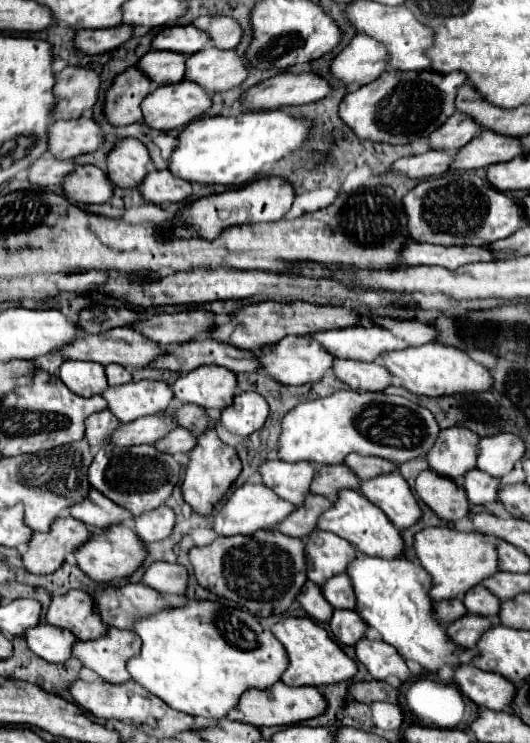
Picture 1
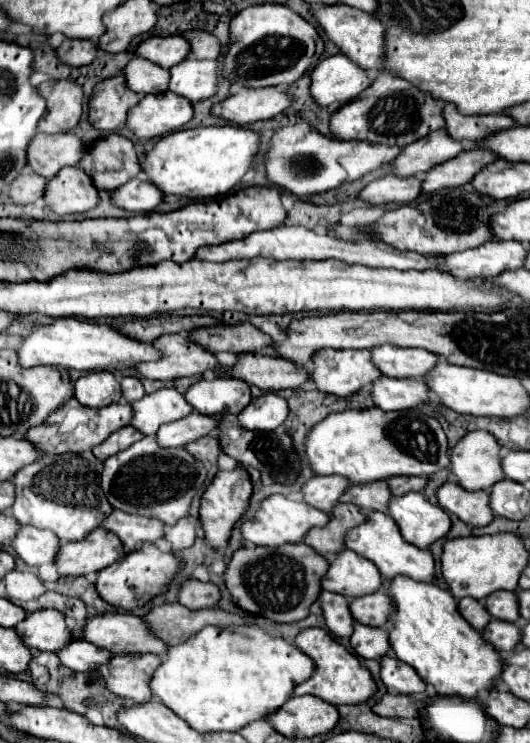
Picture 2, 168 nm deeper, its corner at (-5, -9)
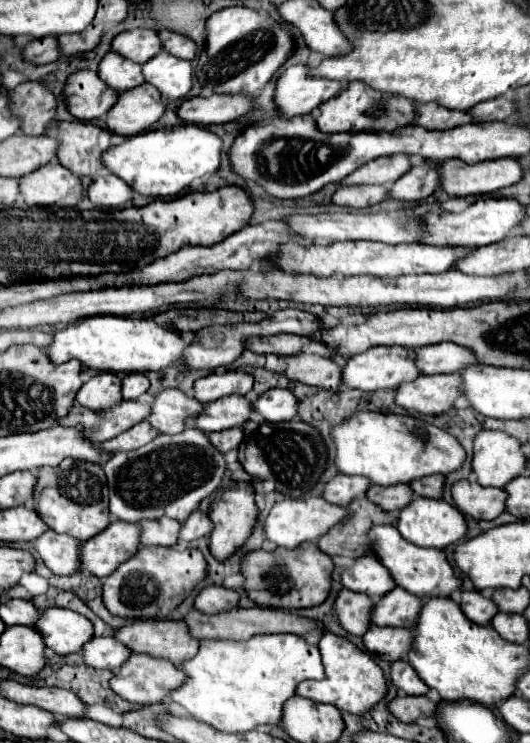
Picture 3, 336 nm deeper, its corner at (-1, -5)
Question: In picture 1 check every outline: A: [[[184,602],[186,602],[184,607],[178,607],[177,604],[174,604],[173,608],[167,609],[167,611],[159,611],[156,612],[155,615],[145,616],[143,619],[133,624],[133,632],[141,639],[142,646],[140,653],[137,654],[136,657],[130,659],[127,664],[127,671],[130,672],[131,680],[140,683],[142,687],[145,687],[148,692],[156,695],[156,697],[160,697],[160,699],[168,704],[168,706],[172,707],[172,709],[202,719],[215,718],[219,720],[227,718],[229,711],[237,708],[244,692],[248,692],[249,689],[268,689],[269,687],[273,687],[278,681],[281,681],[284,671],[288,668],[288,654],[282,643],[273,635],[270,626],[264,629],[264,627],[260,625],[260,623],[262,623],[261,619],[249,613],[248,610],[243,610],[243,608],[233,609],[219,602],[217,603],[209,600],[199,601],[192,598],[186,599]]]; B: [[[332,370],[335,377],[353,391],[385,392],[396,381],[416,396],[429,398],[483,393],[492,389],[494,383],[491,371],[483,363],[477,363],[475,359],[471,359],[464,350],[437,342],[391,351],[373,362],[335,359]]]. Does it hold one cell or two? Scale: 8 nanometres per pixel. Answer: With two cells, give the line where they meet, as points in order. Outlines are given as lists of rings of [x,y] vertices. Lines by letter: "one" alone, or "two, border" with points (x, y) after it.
A: one
B: two, border (376, 361), (392, 375), (394, 381)

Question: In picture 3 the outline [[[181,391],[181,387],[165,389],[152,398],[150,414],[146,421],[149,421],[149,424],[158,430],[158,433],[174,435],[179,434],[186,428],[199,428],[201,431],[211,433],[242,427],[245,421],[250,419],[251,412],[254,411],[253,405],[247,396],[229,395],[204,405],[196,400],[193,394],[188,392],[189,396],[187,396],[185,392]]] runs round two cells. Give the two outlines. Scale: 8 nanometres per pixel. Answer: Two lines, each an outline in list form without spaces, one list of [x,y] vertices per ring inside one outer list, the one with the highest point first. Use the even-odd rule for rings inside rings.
[[[170,388],[165,389],[160,393],[157,393],[151,400],[150,414],[146,418],[149,424],[158,430],[158,433],[163,433],[167,435],[179,434],[186,429],[185,422],[189,417],[198,416],[201,411],[204,411],[206,405],[196,400],[193,394],[188,392],[181,392],[182,388]]]
[[[229,395],[208,403],[198,416],[186,420],[185,427],[199,428],[207,433],[242,427],[253,411],[253,405],[247,396]]]

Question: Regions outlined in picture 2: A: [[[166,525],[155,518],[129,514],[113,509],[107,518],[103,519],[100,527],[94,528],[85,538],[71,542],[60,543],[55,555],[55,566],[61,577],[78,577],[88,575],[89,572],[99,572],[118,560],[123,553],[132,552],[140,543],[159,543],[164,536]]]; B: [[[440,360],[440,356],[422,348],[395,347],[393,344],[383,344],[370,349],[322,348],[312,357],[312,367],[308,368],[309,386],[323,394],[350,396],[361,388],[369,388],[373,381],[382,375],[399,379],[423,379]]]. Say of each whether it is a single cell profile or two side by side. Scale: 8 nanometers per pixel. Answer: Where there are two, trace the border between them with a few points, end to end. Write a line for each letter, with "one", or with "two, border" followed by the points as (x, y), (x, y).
A: two, border (100, 527), (103, 526), (116, 535), (126, 551)
B: two, border (370, 349), (369, 360), (382, 374)

